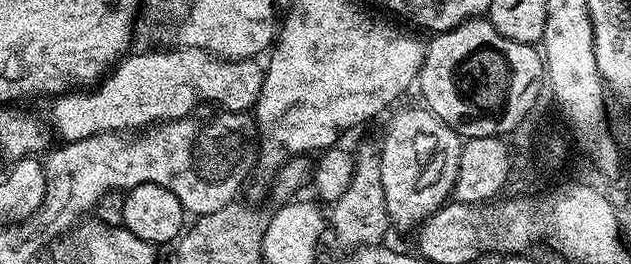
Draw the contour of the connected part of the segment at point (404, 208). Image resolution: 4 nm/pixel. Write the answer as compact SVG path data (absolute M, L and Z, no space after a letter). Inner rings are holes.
M426 106L396 107L379 148L381 186L385 186L387 215L399 224L422 225L448 203L455 187L463 140ZM396 111L396 112L395 112ZM395 112L395 113L394 113Z

